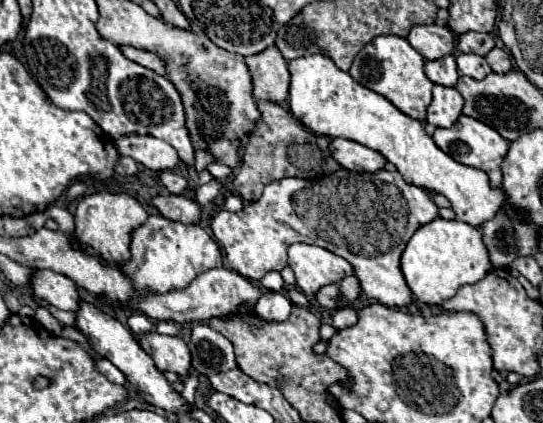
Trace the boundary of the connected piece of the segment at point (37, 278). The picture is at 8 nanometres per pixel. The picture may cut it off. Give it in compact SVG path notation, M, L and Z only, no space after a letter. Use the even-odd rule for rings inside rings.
M35 270L29 286L39 298L47 300L49 304L53 304L61 310L75 312L79 306L77 286L73 280L69 280L63 274L57 274L51 270Z

